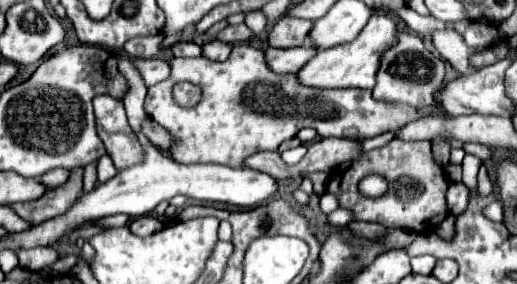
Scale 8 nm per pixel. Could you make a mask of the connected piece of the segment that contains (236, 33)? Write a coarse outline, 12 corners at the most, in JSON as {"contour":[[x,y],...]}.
{"contour":[[242,23],[226,27],[216,39],[226,43],[248,41],[252,31]]}

